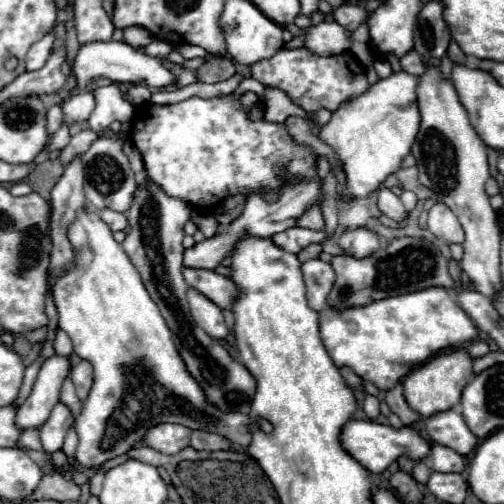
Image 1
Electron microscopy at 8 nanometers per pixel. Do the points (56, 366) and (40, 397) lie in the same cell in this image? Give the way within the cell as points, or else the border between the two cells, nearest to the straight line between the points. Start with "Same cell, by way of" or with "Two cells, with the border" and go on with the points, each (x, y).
Same cell, by way of (48, 382)

